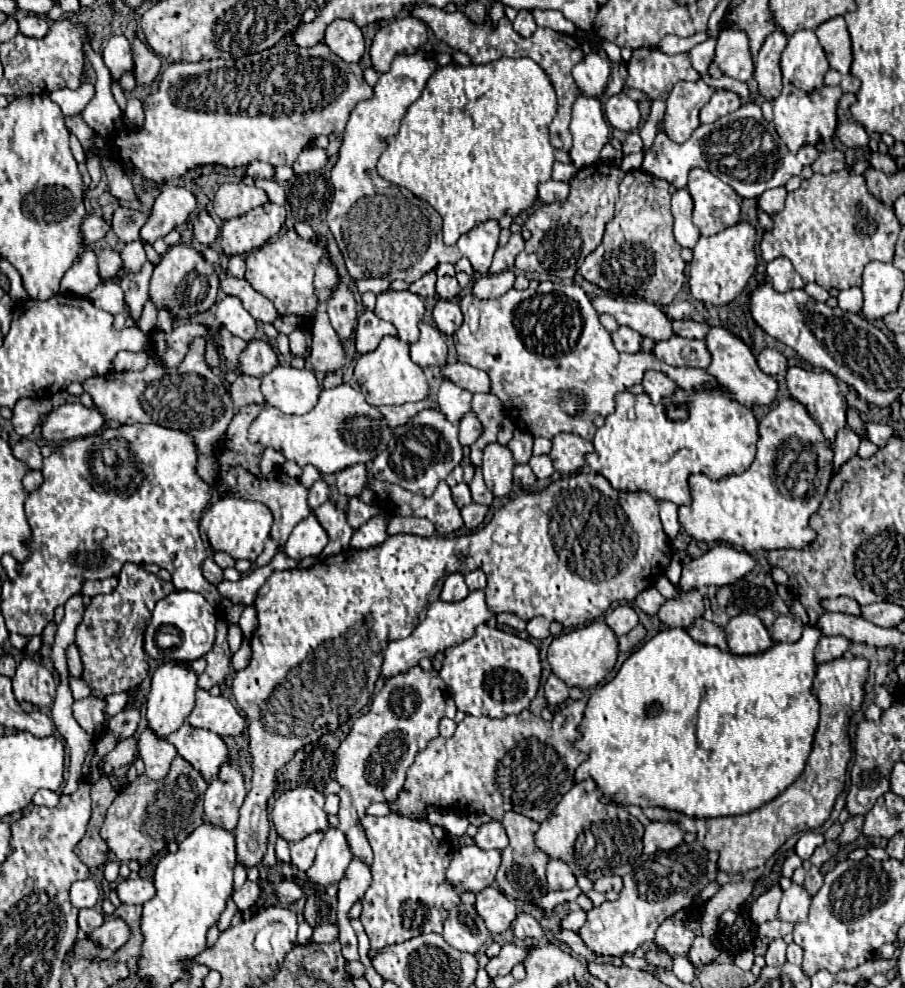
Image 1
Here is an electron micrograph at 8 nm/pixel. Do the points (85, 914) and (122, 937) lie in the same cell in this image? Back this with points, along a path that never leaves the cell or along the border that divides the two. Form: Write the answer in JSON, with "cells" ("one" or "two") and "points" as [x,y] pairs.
{"cells":"two","points":[[89,936],[94,930],[102,926],[106,917]]}

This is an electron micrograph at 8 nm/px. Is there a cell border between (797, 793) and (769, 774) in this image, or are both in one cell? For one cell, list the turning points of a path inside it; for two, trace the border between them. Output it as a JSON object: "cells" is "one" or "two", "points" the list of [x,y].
{"cells":"two","points":[[734,816],[756,810],[756,808],[771,802],[774,798],[780,796],[782,792],[785,792],[804,771],[812,751],[814,739]]}

